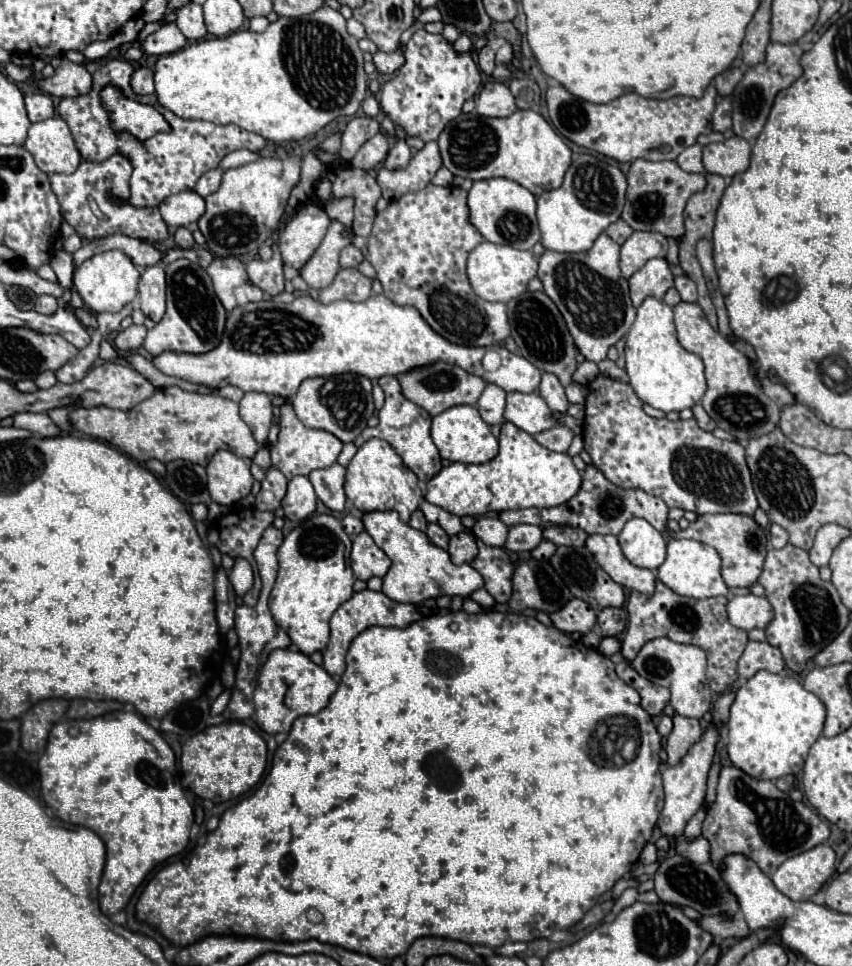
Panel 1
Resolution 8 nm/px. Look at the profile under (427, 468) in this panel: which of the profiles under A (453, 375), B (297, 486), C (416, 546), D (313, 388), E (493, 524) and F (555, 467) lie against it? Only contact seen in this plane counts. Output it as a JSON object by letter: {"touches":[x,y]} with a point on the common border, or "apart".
{"A":{"touches":[410,400]},"B":"apart","C":"apart","D":{"touches":[360,433]},"E":"apart","F":{"touches":[431,477]}}

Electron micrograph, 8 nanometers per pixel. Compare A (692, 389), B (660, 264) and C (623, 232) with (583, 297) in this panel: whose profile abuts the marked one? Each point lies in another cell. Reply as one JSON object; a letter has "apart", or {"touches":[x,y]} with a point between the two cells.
{"A":{"touches":[632,323]},"B":{"touches":[629,295]},"C":{"touches":[612,238]}}

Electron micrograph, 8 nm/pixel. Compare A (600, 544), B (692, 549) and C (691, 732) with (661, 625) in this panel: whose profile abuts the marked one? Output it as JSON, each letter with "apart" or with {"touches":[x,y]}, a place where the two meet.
{"A":{"touches":[645,593]},"B":{"touches":[687,595]},"C":"apart"}

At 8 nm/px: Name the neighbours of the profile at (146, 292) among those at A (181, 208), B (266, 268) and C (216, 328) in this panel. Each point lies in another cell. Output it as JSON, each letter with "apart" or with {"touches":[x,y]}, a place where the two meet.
{"A":"apart","B":"apart","C":{"touches":[165,294]}}

